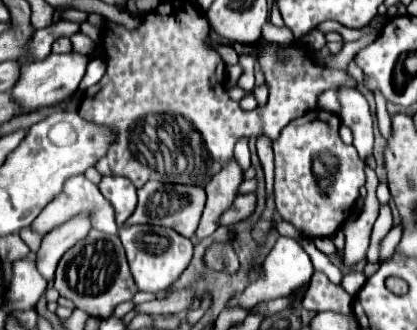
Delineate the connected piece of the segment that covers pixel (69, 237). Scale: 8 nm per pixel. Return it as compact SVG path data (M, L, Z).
M79 213L71 217L69 221L61 223L59 227L51 229L41 243L41 249L37 253L37 269L41 275L49 281L55 273L55 267L63 253L71 249L77 241L81 241L87 233L91 231L91 215L89 213Z

